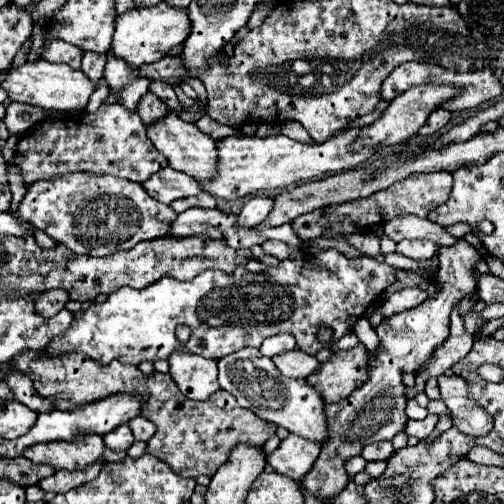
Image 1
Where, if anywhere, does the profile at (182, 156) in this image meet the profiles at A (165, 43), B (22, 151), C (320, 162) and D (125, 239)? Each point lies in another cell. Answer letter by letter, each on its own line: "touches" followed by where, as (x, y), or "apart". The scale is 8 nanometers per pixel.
A: apart
B: touches (154, 146)
C: touches (216, 164)
D: apart

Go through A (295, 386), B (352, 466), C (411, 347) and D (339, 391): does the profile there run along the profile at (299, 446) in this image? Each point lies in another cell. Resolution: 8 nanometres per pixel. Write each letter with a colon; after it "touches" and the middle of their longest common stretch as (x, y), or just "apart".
A: touches (305, 439)
B: apart
C: touches (313, 465)
D: apart

